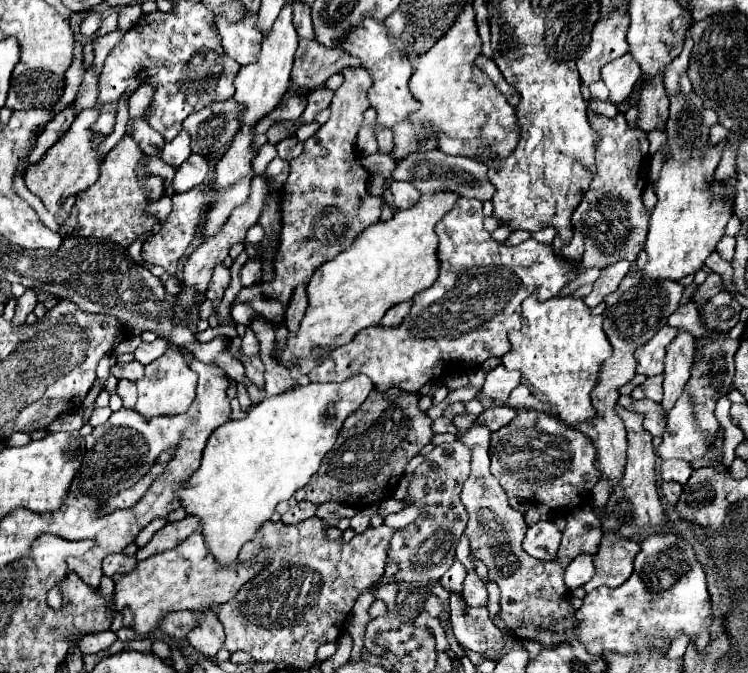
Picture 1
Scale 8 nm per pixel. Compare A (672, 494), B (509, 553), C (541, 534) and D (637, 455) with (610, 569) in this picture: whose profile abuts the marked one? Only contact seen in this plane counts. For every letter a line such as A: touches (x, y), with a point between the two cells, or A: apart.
A: apart
B: touches (599, 544)
C: apart
D: touches (620, 535)

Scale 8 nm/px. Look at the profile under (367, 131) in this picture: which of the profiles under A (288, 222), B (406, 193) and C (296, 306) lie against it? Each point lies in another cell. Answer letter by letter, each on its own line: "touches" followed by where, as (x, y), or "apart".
A: touches (357, 132)
B: apart
C: apart

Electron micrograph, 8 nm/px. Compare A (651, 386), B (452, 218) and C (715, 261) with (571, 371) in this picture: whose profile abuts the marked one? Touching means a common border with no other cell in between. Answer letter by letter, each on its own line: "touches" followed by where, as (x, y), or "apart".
A: apart
B: touches (520, 318)
C: apart

